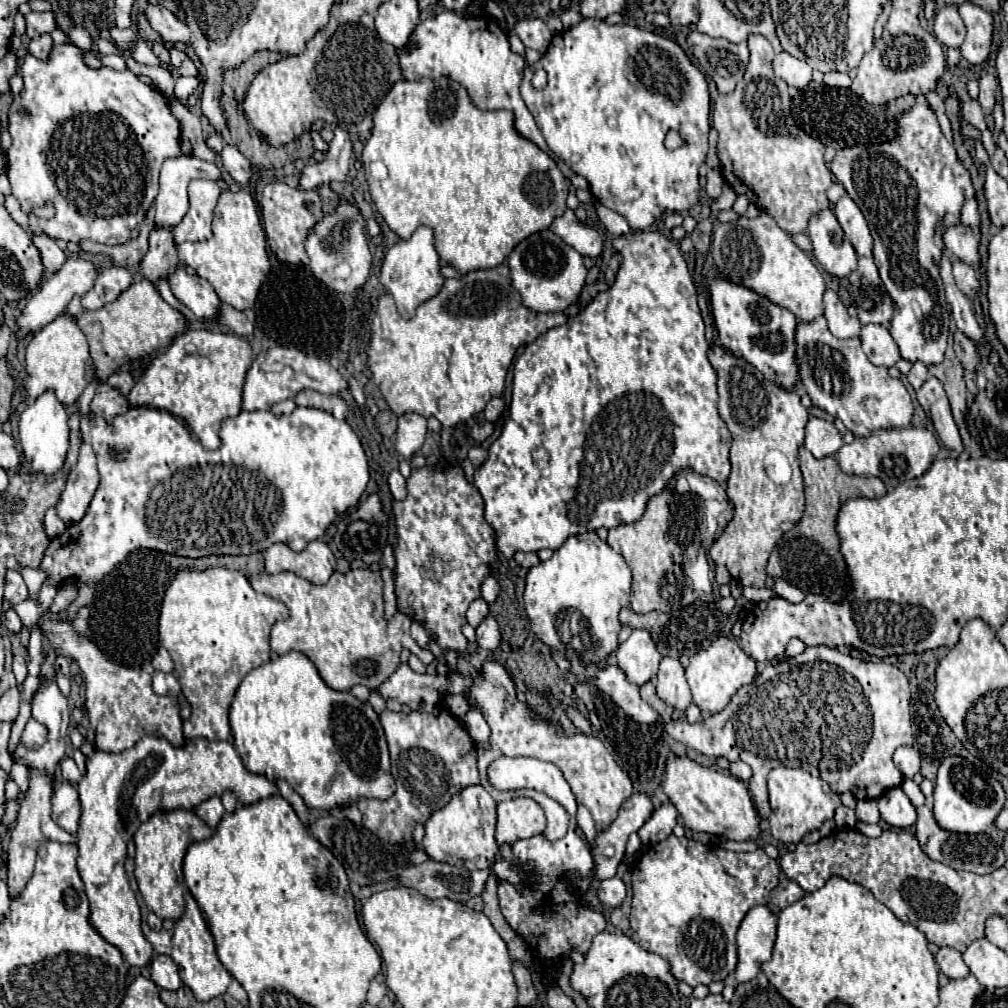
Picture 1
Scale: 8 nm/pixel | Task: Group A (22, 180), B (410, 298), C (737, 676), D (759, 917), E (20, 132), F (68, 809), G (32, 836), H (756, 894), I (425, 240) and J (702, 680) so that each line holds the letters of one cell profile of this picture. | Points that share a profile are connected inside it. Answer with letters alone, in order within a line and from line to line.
A E
B I
C J
D
F
G
H

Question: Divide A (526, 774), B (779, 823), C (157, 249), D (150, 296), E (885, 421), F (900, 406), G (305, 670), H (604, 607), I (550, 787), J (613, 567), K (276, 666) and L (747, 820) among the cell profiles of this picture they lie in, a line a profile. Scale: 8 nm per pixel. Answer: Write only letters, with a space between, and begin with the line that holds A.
A I
B
C
D
E F
G K
H J
L

